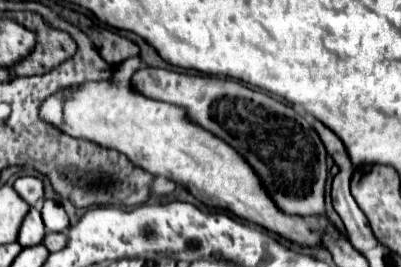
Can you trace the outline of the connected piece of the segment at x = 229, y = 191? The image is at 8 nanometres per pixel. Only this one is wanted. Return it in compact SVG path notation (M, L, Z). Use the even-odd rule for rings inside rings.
M130 57L114 69L112 81L86 81L84 85L50 95L38 109L40 119L70 137L86 139L124 153L136 167L186 187L208 207L226 209L236 217L256 223L302 247L322 245L322 221L316 217L292 217L288 213L280 213L280 209L268 201L268 195L260 185L260 177L252 173L248 161L234 153L226 141L220 141L214 133L200 129L200 125L192 125L184 109L152 101L138 93L130 85L130 77L140 65L142 61L138 57Z

